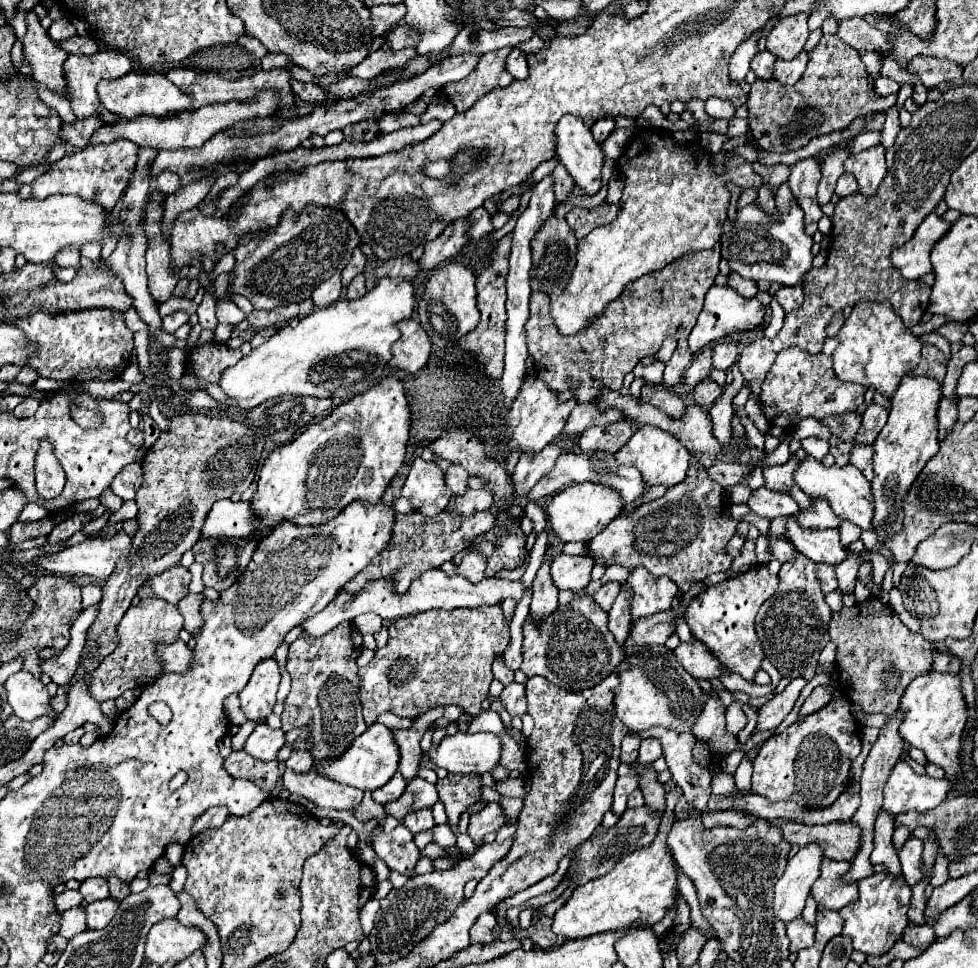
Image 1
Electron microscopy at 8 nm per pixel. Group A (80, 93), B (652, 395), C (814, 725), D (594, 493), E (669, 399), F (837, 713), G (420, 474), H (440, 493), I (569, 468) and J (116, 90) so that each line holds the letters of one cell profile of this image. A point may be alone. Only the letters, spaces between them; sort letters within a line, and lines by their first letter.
A
B E
C F
D
G H
I
J

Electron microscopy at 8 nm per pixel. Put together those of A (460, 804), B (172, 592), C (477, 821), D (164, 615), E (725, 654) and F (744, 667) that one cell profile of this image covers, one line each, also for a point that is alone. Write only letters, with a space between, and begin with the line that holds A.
A
B
C
D
E F

